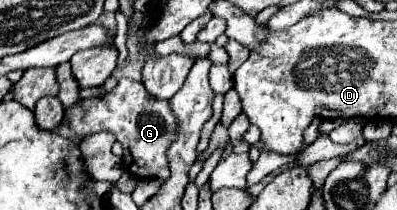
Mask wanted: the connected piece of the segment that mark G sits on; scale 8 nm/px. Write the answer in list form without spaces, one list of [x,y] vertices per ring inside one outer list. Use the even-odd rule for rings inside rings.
[[[120,79],[118,85],[110,91],[104,93],[102,97],[92,97],[92,99],[82,99],[78,105],[66,109],[66,119],[70,121],[70,129],[74,133],[78,133],[80,137],[88,137],[92,133],[98,133],[102,129],[108,129],[116,135],[116,141],[120,141],[124,145],[124,152],[122,157],[122,165],[124,169],[139,179],[168,179],[170,176],[170,169],[168,161],[166,161],[166,151],[170,147],[170,143],[176,139],[176,117],[168,105],[168,101],[160,101],[154,99],[152,95],[146,93],[144,85],[140,81],[132,81],[132,79]]]

